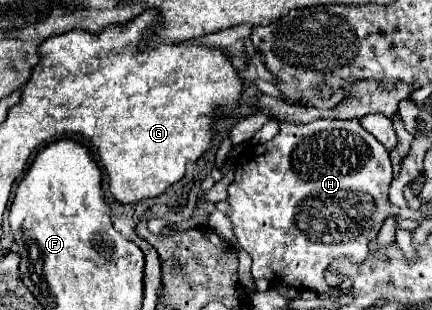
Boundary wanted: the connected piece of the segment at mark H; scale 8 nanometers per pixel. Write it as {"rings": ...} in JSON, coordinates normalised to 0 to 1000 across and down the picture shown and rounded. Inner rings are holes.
{"rings":[[[729,387],[720,400],[650,400],[650,426],[613,458],[613,465],[586,465],[576,471],[553,516],[553,542],[544,555],[544,581],[535,587],[535,600],[525,606],[525,658],[535,665],[535,684],[525,690],[535,723],[539,723],[539,748],[549,761],[549,781],[581,819],[586,832],[586,858],[581,858],[581,884],[586,897],[613,897],[627,916],[660,916],[674,929],[711,929],[725,935],[734,948],[762,945],[778,939],[801,939],[813,926],[813,903],[796,890],[792,913],[782,923],[762,923],[752,910],[752,865],[762,858],[762,845],[780,826],[822,826],[826,845],[840,845],[850,832],[854,813],[854,781],[873,768],[877,735],[887,723],[887,710],[896,697],[928,697],[942,703],[938,684],[947,677],[928,677],[928,671],[910,671],[900,652],[900,594],[910,581],[910,548],[905,548],[905,516],[900,516],[900,490],[896,477],[873,458],[873,445],[863,432],[854,432],[831,387]]]}

